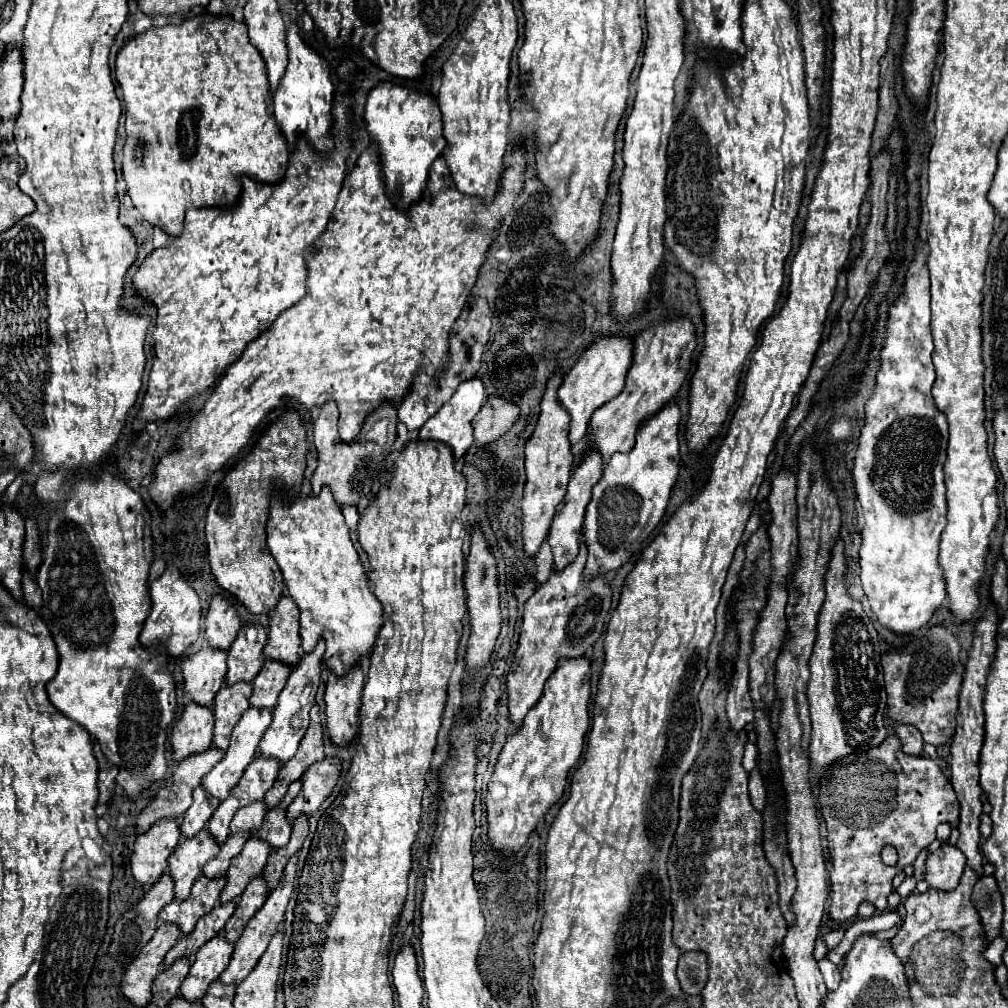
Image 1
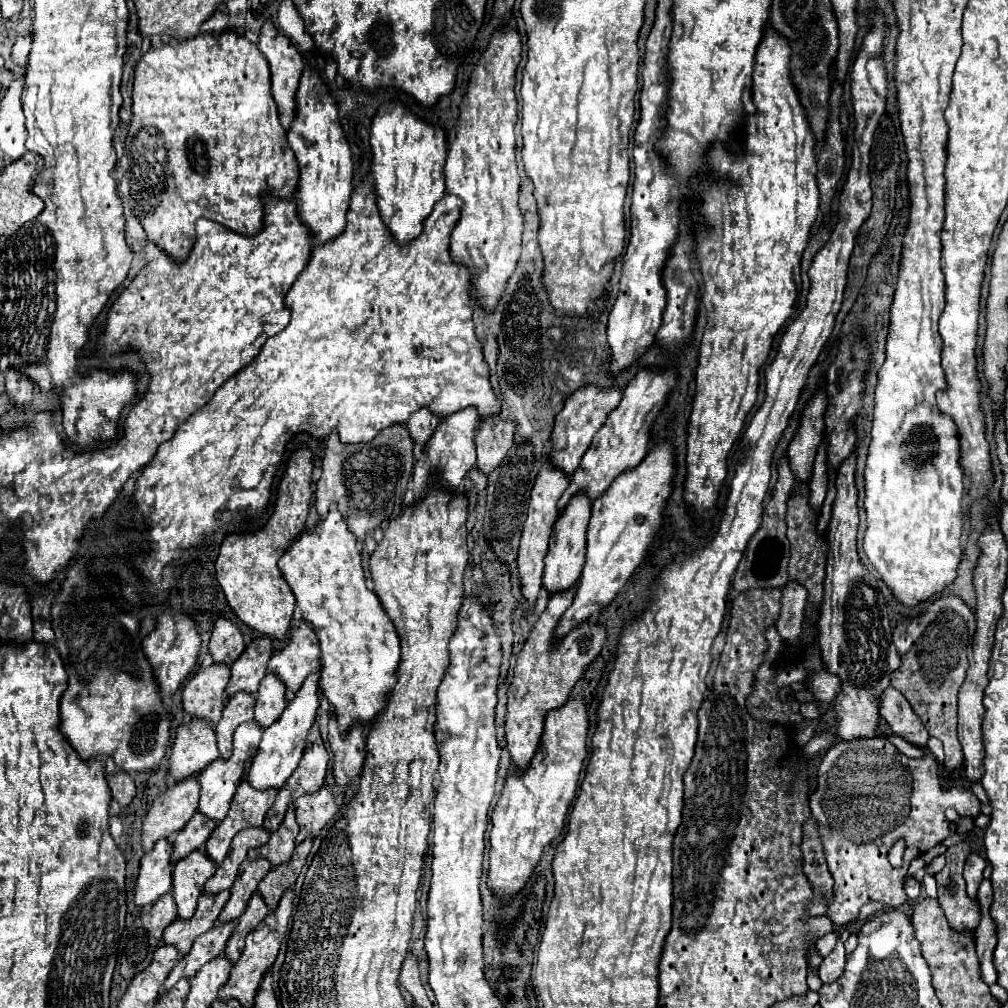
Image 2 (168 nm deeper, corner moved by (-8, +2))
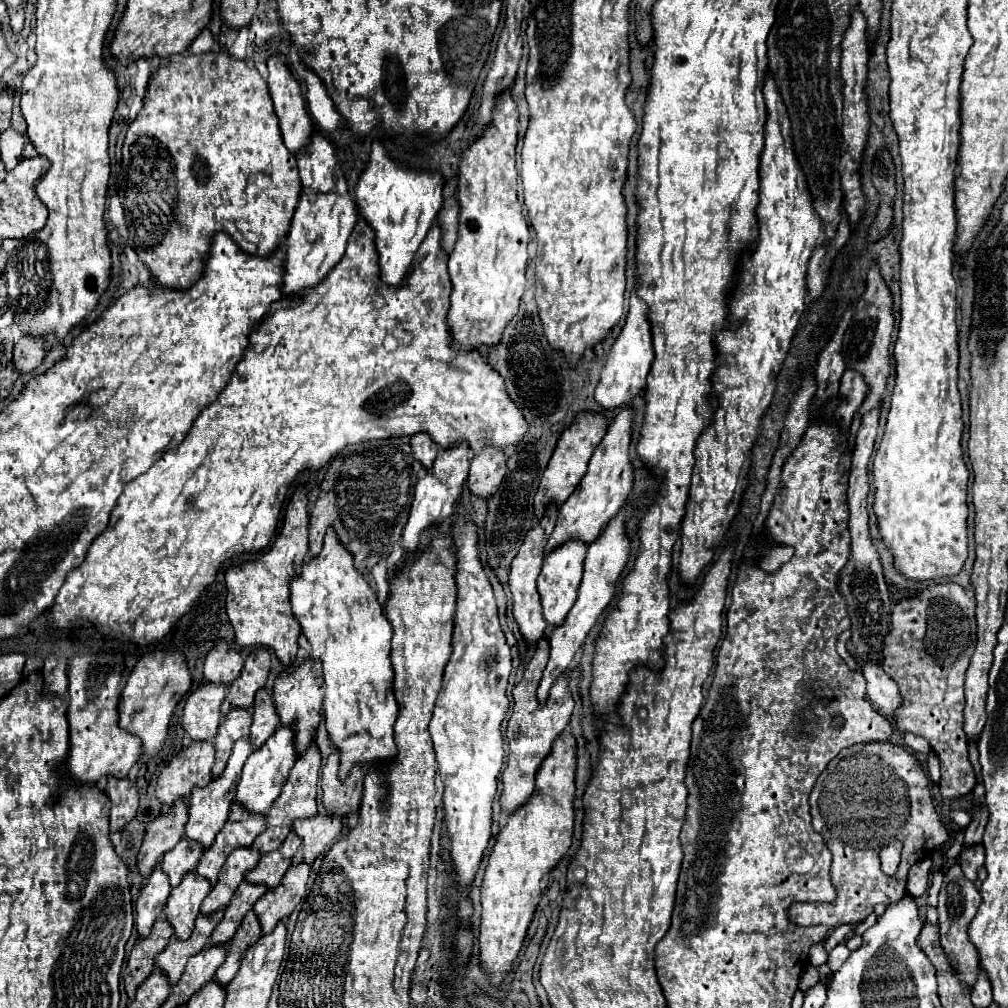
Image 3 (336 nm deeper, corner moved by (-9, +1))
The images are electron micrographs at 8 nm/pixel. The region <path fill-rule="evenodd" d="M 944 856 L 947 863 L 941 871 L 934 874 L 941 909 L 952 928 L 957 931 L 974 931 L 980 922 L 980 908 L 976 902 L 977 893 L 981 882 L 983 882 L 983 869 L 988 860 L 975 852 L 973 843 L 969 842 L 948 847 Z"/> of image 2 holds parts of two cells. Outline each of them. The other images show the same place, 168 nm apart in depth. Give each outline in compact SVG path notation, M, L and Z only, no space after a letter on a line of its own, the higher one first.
M963 842L945 851L945 866L934 874L941 909L952 928L957 931L974 931L980 922L978 902L972 901L966 892L964 865L974 851L973 843Z
M975 850L967 857L964 865L964 881L966 892L972 901L976 901L977 893L981 882L983 882L983 869L985 869L988 860L984 859Z

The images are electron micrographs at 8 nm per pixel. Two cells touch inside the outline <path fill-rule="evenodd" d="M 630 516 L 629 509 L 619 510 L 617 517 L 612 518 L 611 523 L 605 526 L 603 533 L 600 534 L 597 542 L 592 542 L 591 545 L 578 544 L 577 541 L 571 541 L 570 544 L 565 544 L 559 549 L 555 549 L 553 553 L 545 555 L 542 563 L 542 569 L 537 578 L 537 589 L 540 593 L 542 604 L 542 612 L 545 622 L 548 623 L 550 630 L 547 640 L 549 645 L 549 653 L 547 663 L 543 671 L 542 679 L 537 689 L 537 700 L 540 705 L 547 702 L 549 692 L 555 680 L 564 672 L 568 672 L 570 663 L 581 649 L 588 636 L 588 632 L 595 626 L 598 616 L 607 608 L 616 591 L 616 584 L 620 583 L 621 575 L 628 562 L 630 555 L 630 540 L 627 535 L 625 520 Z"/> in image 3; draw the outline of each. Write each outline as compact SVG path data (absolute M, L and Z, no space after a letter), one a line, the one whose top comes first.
M629 509L619 510L617 517L612 518L611 523L605 526L603 533L600 534L597 542L587 545L587 553L583 563L583 577L580 587L578 588L578 596L574 606L568 612L566 621L557 628L550 629L547 640L549 645L549 653L547 663L543 671L542 679L537 689L537 700L540 705L547 702L549 692L555 680L564 672L568 672L570 663L581 649L588 636L588 632L595 626L598 616L607 608L616 591L616 584L620 583L621 575L628 562L630 555L630 540L627 535L625 520L630 516Z
M571 541L570 544L565 544L559 549L555 549L553 553L545 555L542 569L537 578L537 589L540 593L544 620L550 629L557 628L566 621L568 612L576 602L578 588L583 577L583 563L586 553L585 545Z

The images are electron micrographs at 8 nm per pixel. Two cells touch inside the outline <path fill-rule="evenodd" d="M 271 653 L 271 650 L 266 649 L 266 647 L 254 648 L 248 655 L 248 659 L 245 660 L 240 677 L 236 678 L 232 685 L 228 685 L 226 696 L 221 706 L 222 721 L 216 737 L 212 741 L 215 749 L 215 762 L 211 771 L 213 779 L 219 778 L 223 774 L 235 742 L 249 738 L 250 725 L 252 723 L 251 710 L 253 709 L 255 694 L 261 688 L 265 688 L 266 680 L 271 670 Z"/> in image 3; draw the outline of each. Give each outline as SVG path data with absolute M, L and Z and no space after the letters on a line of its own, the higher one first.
M257 647L248 655L240 677L232 685L228 685L221 715L228 714L234 709L252 710L255 694L265 688L268 674L271 670L271 650Z
M234 709L222 716L220 727L212 741L215 749L215 762L211 771L213 779L223 774L235 742L249 738L251 723L251 710Z

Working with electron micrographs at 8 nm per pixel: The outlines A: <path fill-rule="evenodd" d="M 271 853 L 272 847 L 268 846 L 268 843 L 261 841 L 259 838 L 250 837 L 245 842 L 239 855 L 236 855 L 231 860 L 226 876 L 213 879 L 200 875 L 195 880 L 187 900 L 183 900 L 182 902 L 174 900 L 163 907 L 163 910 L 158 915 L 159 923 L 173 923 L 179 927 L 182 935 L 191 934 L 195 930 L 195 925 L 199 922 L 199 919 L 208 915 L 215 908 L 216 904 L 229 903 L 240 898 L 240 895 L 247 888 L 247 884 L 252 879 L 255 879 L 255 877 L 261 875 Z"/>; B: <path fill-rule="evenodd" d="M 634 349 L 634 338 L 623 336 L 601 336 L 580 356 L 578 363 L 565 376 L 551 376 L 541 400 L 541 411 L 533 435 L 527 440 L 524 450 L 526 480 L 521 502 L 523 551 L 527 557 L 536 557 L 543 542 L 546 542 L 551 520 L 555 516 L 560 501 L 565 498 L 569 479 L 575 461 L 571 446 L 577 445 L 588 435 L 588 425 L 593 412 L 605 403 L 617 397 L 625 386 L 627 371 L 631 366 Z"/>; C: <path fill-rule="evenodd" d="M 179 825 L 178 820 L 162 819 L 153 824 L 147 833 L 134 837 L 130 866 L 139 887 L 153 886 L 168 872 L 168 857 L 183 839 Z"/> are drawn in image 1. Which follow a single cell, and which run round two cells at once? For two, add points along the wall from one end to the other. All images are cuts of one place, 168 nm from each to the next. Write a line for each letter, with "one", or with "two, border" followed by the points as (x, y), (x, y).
A: two, border (226, 876), (217, 899), (218, 903)
B: two, border (563, 376), (556, 391), (556, 399), (569, 415), (567, 436), (572, 445)
C: one

